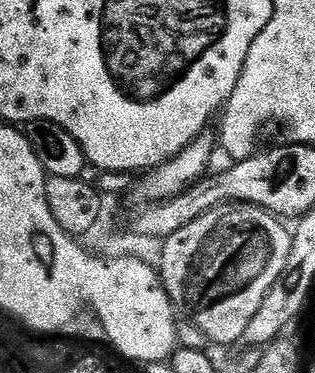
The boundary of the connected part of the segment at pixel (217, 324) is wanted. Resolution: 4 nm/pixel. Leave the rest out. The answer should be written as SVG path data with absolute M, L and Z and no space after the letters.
M237 202L210 209L202 214L202 218L190 222L190 226L182 226L178 234L163 241L158 275L164 292L177 313L185 312L192 319L193 326L201 332L199 335L205 341L238 345L243 341L250 318L258 314L258 306L262 306L266 294L270 294L270 290L280 281L290 258L292 232L283 226L277 217L261 212L251 204Z

